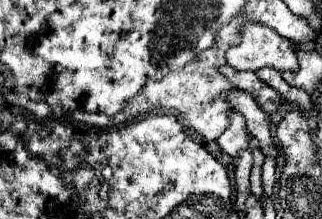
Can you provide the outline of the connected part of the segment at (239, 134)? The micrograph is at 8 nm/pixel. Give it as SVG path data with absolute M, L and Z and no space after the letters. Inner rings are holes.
M229 112L229 128L217 138L217 144L229 156L237 156L239 150L247 148L247 140L249 134L243 124L243 116L239 116L239 112Z

